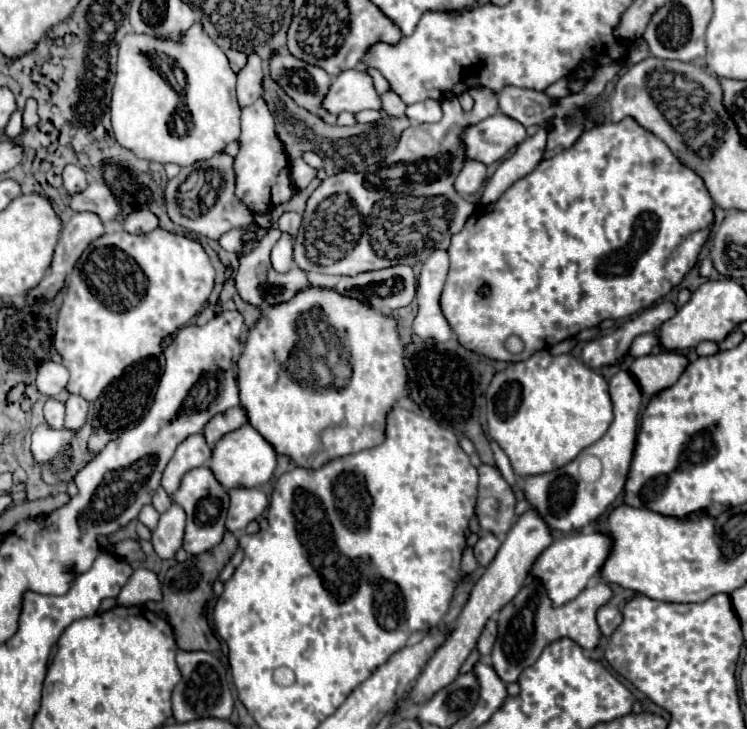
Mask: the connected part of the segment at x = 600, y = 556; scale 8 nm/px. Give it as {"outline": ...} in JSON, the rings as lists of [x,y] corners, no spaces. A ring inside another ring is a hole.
{"outline":[[[576,532],[570,536],[562,536],[558,540],[554,540],[542,552],[544,556],[542,554],[538,556],[538,560],[534,562],[532,574],[542,578],[552,602],[556,602],[556,606],[562,606],[562,604],[574,600],[586,588],[586,584],[602,570],[608,554],[612,552],[612,546],[614,546],[614,540],[606,532],[590,532],[590,534]]]}

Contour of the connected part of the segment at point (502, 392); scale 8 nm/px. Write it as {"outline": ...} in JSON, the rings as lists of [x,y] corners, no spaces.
{"outline":[[[548,350],[534,352],[528,360],[516,362],[506,370],[498,372],[486,392],[486,418],[488,434],[500,444],[510,458],[510,464],[518,476],[546,474],[572,462],[586,446],[604,436],[612,422],[612,400],[608,398],[608,382],[580,364],[570,354],[552,356]]]}

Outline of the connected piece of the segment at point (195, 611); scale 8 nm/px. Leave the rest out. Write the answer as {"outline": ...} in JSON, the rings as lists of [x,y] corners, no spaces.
{"outline":[[[226,532],[220,546],[216,546],[210,552],[200,554],[198,562],[194,556],[190,556],[186,562],[176,564],[166,572],[164,582],[162,582],[162,592],[164,592],[162,602],[146,602],[148,610],[152,610],[160,618],[166,618],[168,624],[174,628],[178,648],[182,648],[182,650],[208,650],[208,652],[214,652],[220,648],[218,638],[214,636],[208,620],[204,618],[206,616],[204,608],[206,608],[206,602],[212,598],[210,584],[218,578],[220,570],[230,560],[230,556],[236,552],[236,548],[238,548],[238,540],[234,538],[232,532]]]}

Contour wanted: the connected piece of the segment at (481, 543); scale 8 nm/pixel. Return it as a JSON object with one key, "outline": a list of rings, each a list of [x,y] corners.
{"outline":[[[486,532],[486,534],[482,534],[478,538],[478,542],[474,544],[472,550],[474,550],[474,556],[476,556],[478,564],[480,566],[488,566],[492,562],[492,558],[496,556],[498,548],[500,548],[500,538],[496,534]]]}

